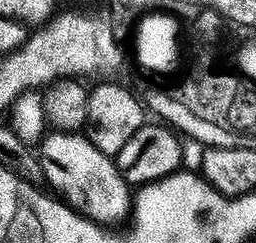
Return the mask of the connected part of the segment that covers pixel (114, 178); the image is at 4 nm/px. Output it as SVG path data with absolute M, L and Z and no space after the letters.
M56 131L52 136L48 135L42 141L41 161L46 176L46 183L52 184L56 188L54 191L76 212L87 217L88 220L98 222L103 226L111 226L114 220L128 219L133 208L133 188L123 179L123 174L119 170L118 163L112 157L101 154L97 146L93 146L91 141L83 134L72 134L70 132Z

